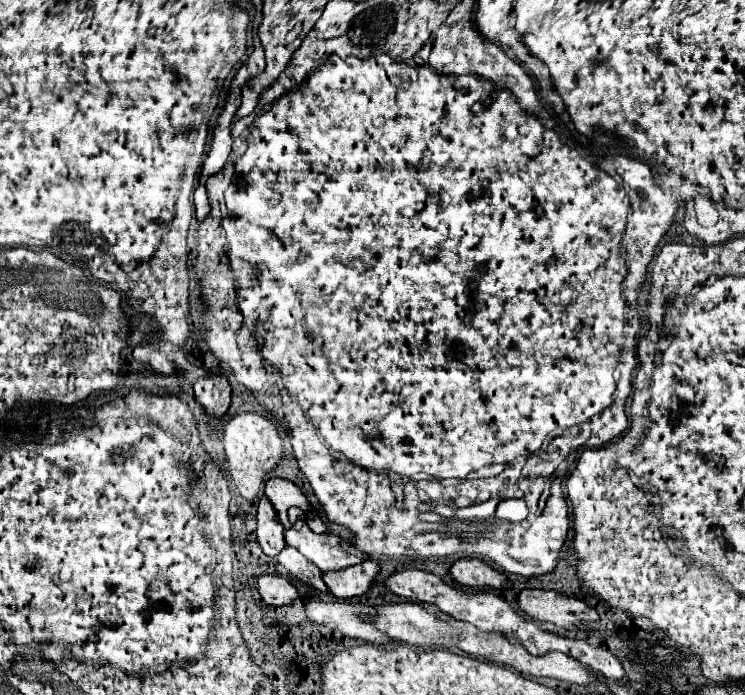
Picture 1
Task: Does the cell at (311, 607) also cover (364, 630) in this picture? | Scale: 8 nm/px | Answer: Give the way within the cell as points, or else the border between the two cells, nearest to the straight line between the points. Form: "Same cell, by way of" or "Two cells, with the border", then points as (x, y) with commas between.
Same cell, by way of (338, 620)

